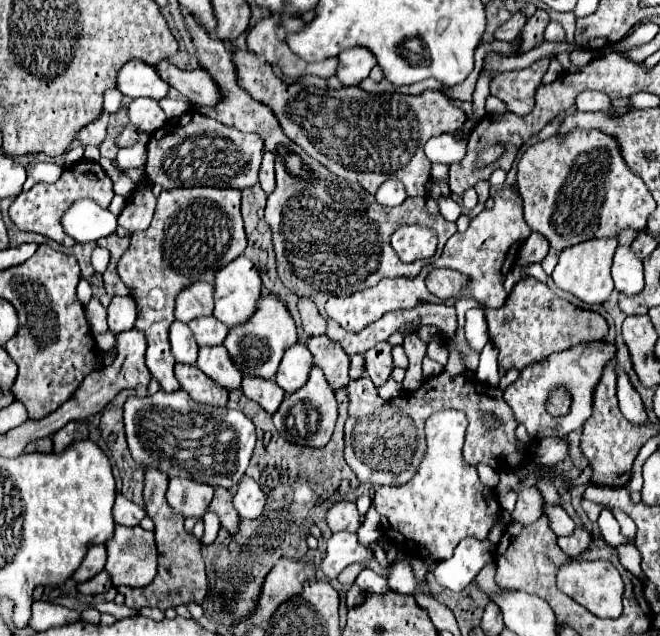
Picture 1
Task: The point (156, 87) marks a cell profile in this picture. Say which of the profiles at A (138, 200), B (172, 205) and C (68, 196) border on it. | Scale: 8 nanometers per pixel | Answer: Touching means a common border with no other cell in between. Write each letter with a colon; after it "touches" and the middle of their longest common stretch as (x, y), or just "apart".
A: apart
B: apart
C: apart

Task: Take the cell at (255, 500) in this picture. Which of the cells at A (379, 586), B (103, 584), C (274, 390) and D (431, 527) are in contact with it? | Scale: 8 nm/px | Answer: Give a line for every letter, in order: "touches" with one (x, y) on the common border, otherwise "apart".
A: apart
B: apart
C: apart
D: apart

